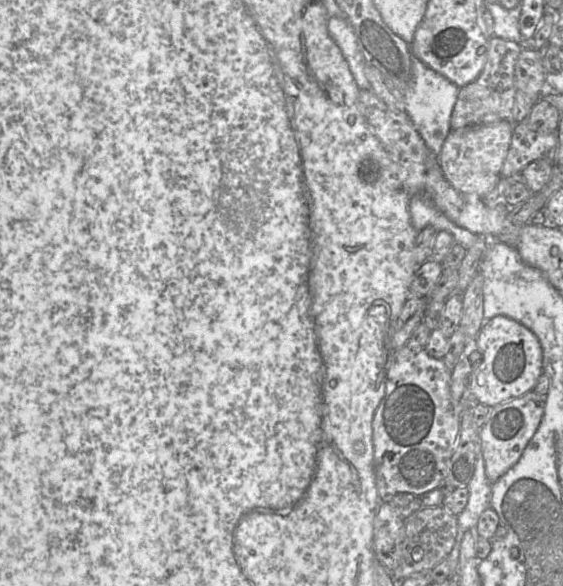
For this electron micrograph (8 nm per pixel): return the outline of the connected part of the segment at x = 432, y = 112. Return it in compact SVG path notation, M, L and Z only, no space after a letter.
M413 52L412 72L412 83L403 92L406 105L405 111L427 147L434 154L439 155L451 131L451 116L460 88L443 75L428 67L418 57L415 57Z

